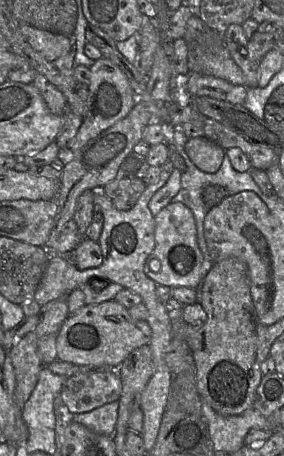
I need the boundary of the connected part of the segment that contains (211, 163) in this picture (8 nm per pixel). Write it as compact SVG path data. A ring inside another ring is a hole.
M205 137L190 138L185 152L192 163L201 171L214 173L221 166L225 150Z

